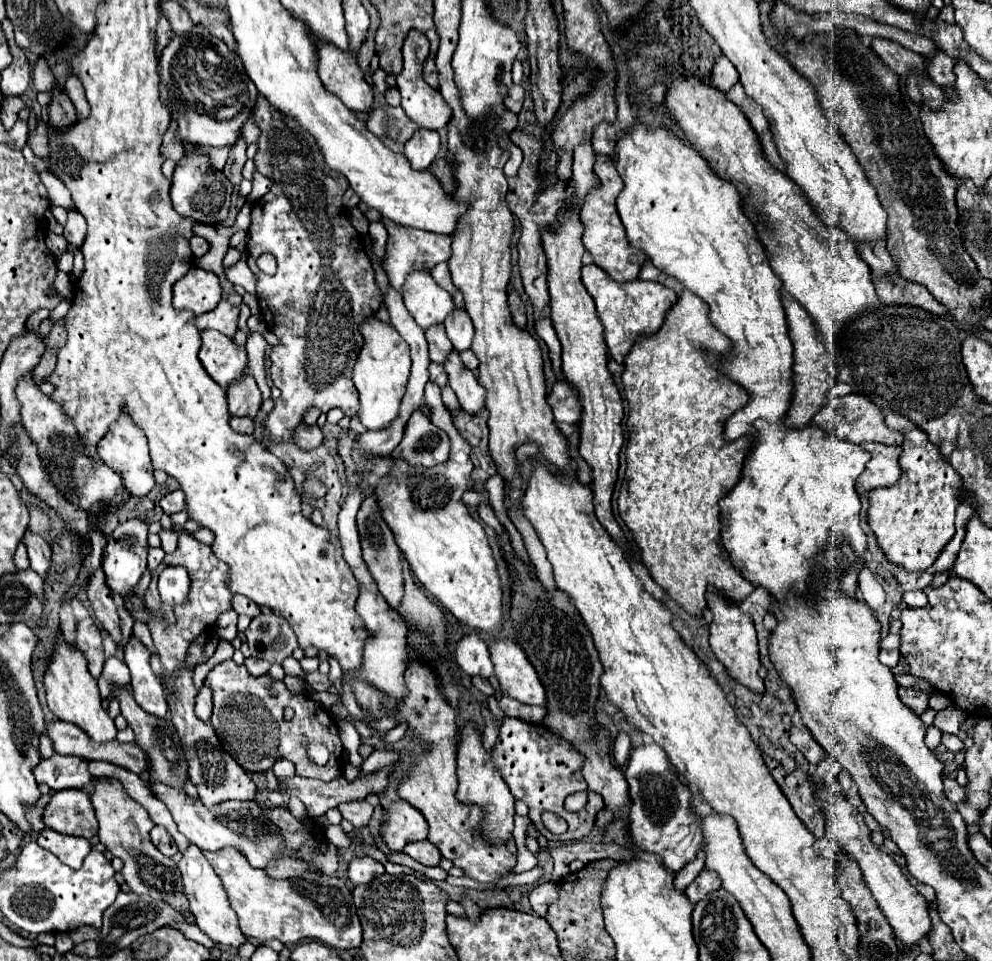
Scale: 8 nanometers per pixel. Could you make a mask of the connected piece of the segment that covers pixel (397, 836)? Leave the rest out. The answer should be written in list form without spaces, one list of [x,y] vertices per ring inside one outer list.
[[[397,799],[385,809],[381,821],[381,839],[389,849],[401,851],[411,841],[427,839],[427,831],[429,827],[423,813],[411,803]]]

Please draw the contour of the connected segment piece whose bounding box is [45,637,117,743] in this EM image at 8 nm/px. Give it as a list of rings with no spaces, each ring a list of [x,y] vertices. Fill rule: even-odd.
[[[59,637],[57,653],[53,655],[53,659],[45,671],[45,691],[47,691],[47,705],[55,713],[55,717],[77,725],[95,743],[107,743],[107,741],[115,739],[117,727],[115,727],[113,719],[109,717],[109,713],[101,707],[101,695],[97,689],[97,681],[91,677],[91,673],[85,665],[85,657],[81,657],[81,653],[77,653],[77,649],[69,649],[65,645],[63,637]]]

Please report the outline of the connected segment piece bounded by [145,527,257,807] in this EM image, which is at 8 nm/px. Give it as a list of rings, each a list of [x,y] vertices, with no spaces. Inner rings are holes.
[[[173,529],[179,535],[179,543],[177,549],[171,555],[165,555],[163,563],[159,565],[159,569],[153,571],[153,581],[145,593],[145,607],[151,615],[155,615],[155,619],[151,619],[149,631],[155,643],[155,649],[161,657],[163,663],[163,677],[167,683],[167,703],[169,703],[169,711],[171,711],[171,721],[179,733],[185,757],[189,761],[189,779],[193,781],[193,785],[199,791],[199,799],[205,807],[213,807],[217,803],[229,801],[229,799],[237,799],[237,801],[251,801],[255,799],[257,787],[251,781],[251,777],[241,769],[241,765],[221,747],[217,733],[213,729],[211,723],[203,723],[197,715],[195,715],[195,697],[197,697],[197,687],[193,683],[193,667],[187,667],[185,657],[187,657],[187,649],[189,645],[207,629],[213,629],[217,617],[223,611],[231,609],[231,599],[233,593],[227,587],[229,581],[229,565],[223,563],[221,559],[217,559],[217,555],[213,553],[213,549],[209,545],[199,543],[189,531],[181,529]],[[167,565],[181,565],[187,569],[189,577],[191,577],[191,589],[187,595],[187,601],[183,605],[173,605],[173,615],[175,615],[175,623],[165,621],[163,617],[157,617],[157,609],[161,607],[161,597],[157,591],[157,577],[161,573],[163,567]]]

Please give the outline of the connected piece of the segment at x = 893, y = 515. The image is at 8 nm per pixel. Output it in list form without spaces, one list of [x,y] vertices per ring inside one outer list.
[[[887,411],[885,423],[889,429],[901,431],[905,437],[903,453],[899,457],[903,473],[895,485],[869,493],[869,527],[877,535],[877,541],[891,563],[901,565],[909,571],[925,571],[935,563],[943,547],[955,535],[953,521],[965,493],[963,479],[943,459],[939,447],[929,441],[927,433],[911,419]]]

